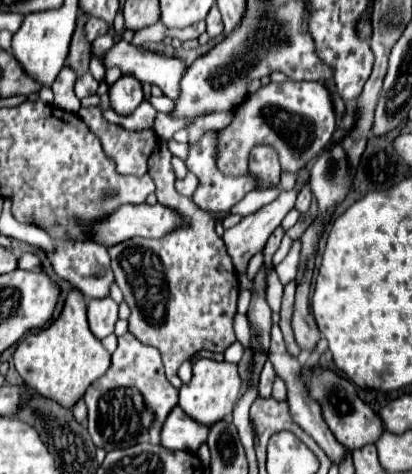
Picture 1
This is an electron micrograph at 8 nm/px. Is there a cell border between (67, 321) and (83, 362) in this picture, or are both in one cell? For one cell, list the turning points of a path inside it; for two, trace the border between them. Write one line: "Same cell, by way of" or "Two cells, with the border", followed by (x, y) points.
Same cell, by way of (72, 357)

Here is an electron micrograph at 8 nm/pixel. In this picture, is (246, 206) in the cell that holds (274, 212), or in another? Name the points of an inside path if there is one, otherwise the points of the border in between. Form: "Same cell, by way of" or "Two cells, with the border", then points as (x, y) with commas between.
Two cells, with the border (243, 217), (251, 215), (251, 213), (255, 213), (255, 211), (261, 209), (263, 205), (268, 205), (269, 203), (272, 203), (277, 197)

